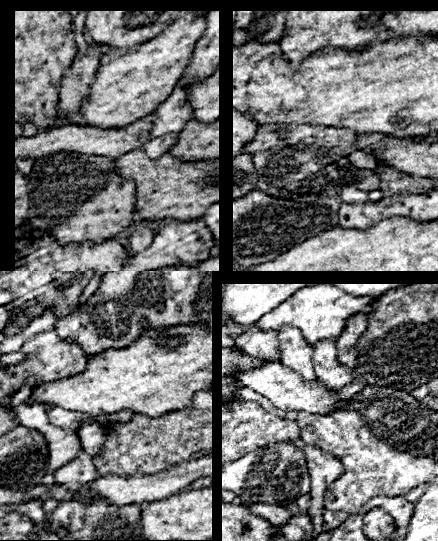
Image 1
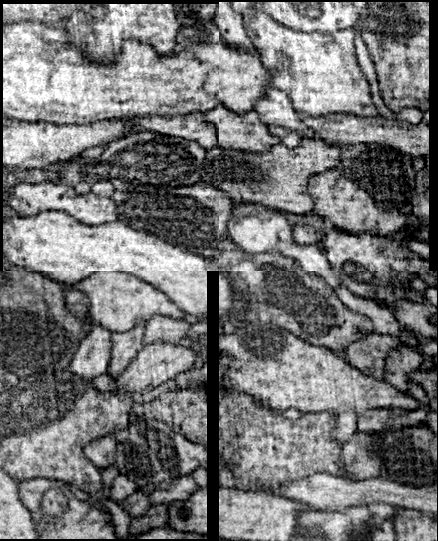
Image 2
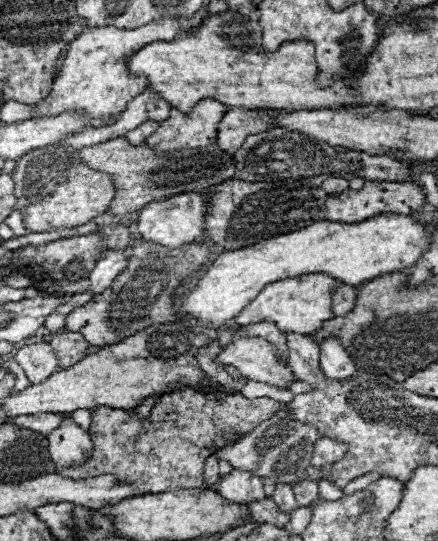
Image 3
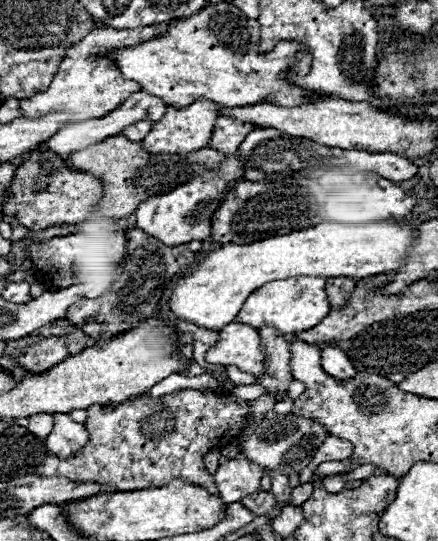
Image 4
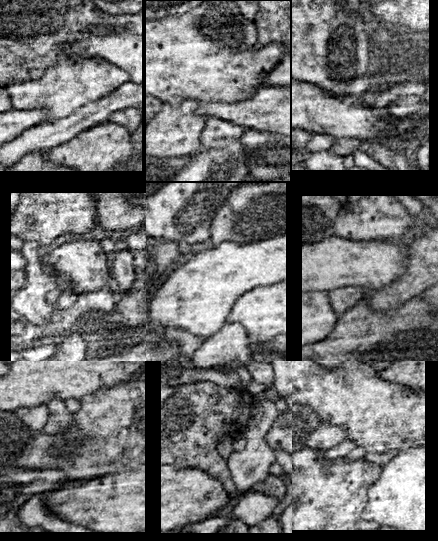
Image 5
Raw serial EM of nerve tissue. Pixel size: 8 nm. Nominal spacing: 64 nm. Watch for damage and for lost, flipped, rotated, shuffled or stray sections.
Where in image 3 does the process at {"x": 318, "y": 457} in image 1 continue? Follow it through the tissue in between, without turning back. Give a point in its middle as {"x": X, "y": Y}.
{"x": 327, "y": 451}

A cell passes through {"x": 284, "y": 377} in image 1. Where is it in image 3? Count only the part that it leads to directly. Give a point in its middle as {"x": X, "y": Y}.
{"x": 254, "y": 358}

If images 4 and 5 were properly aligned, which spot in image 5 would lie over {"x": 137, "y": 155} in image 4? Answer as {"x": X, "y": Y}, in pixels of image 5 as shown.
{"x": 132, "y": 145}

